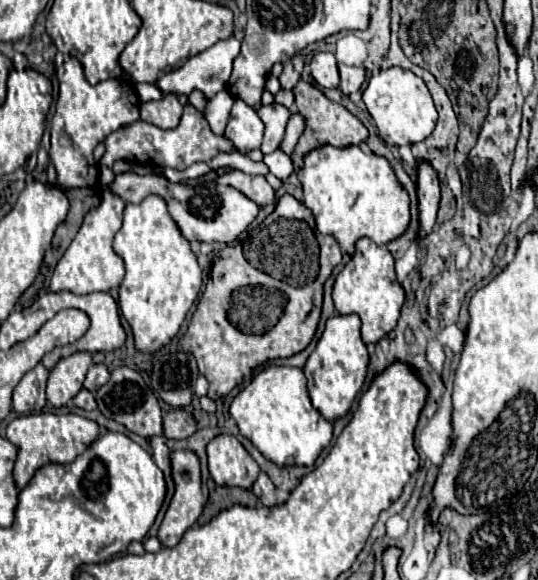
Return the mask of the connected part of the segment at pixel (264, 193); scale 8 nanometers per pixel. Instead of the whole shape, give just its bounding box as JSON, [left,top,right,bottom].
[216,170,274,206]

